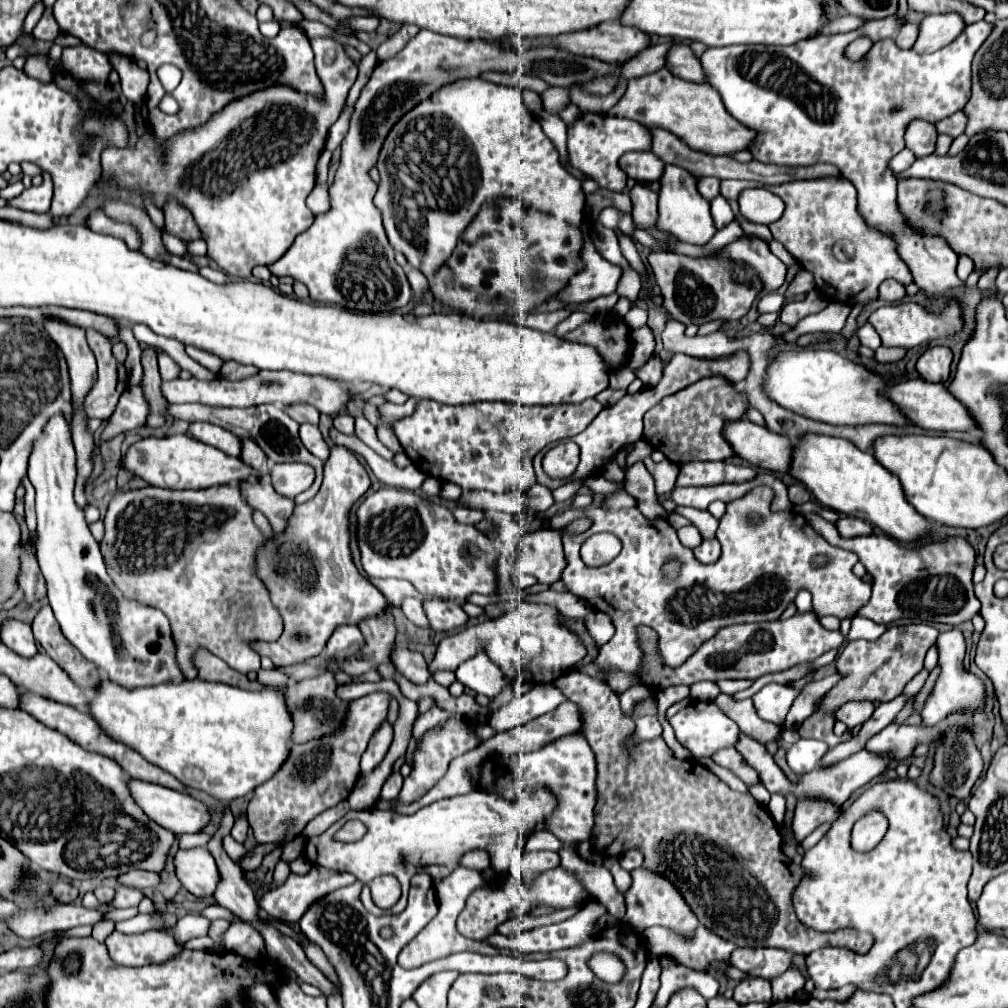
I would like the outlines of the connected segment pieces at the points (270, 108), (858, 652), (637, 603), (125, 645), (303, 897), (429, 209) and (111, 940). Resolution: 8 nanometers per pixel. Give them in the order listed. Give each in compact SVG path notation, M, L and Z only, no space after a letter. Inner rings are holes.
M316 37L310 45L314 49L316 73L324 87L324 97L320 101L316 95L300 93L288 85L272 85L230 101L204 125L176 133L176 137L164 141L164 145L158 145L152 131L144 129L142 137L132 147L110 147L102 153L104 179L130 191L150 193L152 203L158 209L170 199L188 207L208 245L208 257L226 271L226 275L246 279L256 265L272 265L290 249L296 235L304 233L314 221L312 211L306 207L306 197L316 183L316 163L324 149L328 129L338 119L346 95L358 75L356 63L334 39Z
M892 625L888 627L882 637L878 637L876 641L848 641L844 651L840 653L840 657L836 659L836 671L842 675L842 679L824 695L824 699L820 701L820 709L816 713L812 713L800 727L798 733L804 739L818 739L828 743L830 747L838 745L844 741L851 739L852 735L849 731L842 736L834 735L832 727L836 723L834 711L838 707L842 707L848 701L892 701L896 699L904 685L922 671L922 663L924 663L924 655L926 651L936 643L938 631L930 625ZM916 629L916 631L912 631Z
M754 487L744 497L726 503L726 513L718 527L722 555L714 565L698 563L692 549L682 545L664 519L646 519L636 507L620 511L606 511L602 507L568 509L562 515L552 517L550 527L560 531L570 525L570 519L586 517L592 521L590 529L580 535L562 535L568 559L562 581L570 593L586 599L596 611L608 611L616 627L616 635L600 647L596 663L582 667L582 671L604 679L602 669L612 665L612 669L632 673L634 683L638 685L638 667L642 657L636 635L638 625L650 625L658 633L664 663L668 667L678 667L700 647L700 643L714 637L722 627L778 619L800 589L808 589L812 593L814 611L820 617L854 617L870 601L872 593L870 585L852 573L852 567L858 563L858 555L830 545L800 513L772 513L772 499L774 491L770 487ZM750 513L758 513L762 521L758 525L746 523L746 515ZM602 531L616 535L622 541L622 551L608 565L586 567L580 559L582 539ZM818 553L830 557L830 565L826 569L814 569L810 565L812 557ZM672 557L680 559L682 565L676 579L666 579L662 567L666 565L666 559Z
M52 417L44 437L36 441L28 463L28 479L36 489L36 561L46 579L48 601L64 637L86 659L96 663L104 677L124 687L134 689L164 681L182 681L184 675L174 661L176 649L164 613L124 599L106 573L98 541L92 537L84 519L84 509L74 501L76 453L64 417ZM96 581L108 587L108 595L116 603L114 615L108 613L108 603L98 593Z
M314 865L308 875L290 875L282 887L268 891L268 893L260 899L260 907L262 907L272 919L278 919L278 921L284 921L284 923L296 923L296 921L300 921L300 917L306 913L306 909L308 909L314 901L318 901L320 897L326 897L328 893L332 893L332 891L336 891L336 889L340 889L340 887L352 885L354 881L356 881L356 877L352 877L352 875L348 875L348 873L336 873L336 871L330 871L330 869L324 869L324 867Z
M476 77L454 81L450 85L444 85L442 89L436 89L432 97L418 103L414 109L402 115L398 123L394 123L380 149L376 167L380 171L380 185L374 203L382 211L386 235L392 247L404 253L408 263L420 269L426 277L432 277L432 273L436 273L436 269L452 255L462 229L466 229L466 225L476 217L484 201L492 197L520 197L524 205L540 209L544 213L552 213L554 217L560 217L562 221L568 221L570 225L576 225L586 233L586 243L582 249L584 269L576 277L572 277L568 287L562 289L556 299L574 305L616 291L622 269L602 259L594 249L594 243L588 235L590 223L584 215L586 195L582 191L582 183L560 165L558 149L544 135L534 115L526 109L516 87L496 85Z
M114 931L106 939L106 949L116 965L128 967L162 963L180 951L174 939L160 931L146 931L140 935L124 935Z

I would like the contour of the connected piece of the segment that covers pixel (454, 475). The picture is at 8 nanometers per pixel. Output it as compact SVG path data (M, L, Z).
M596 399L544 407L504 401L482 401L470 405L418 401L412 415L394 423L394 433L404 453L424 475L452 481L462 489L486 489L492 493L524 491L536 483L532 469L534 455L550 443L570 439L584 431L602 407L604 405Z

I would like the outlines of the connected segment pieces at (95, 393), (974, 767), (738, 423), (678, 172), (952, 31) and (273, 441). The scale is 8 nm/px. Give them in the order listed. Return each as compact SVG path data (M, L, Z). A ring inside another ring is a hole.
M88 329L86 339L98 361L98 381L84 399L84 415L106 421L112 415L116 401L128 387L128 375L126 367L116 361L112 353L112 341L106 335Z
M956 733L956 737L948 737L944 745L938 745L930 781L936 787L942 787L950 797L966 799L982 773L982 765L974 737L968 737L968 733Z
M748 419L728 421L722 435L730 443L734 455L760 469L786 473L792 453L792 443L786 437L776 435Z
M666 165L664 175L660 179L660 201L658 201L658 229L662 233L674 235L678 241L692 243L704 247L716 233L712 215L708 211L708 201L702 199L702 195L696 189L696 177L690 173L684 173L684 169L676 169L674 165Z
M942 13L942 15L926 15L918 25L918 39L912 47L914 53L934 53L946 45L950 45L960 31L964 29L964 21L956 13Z
M170 405L168 415L176 417L176 419L184 419L184 421L210 421L216 423L220 427L224 427L226 431L250 439L254 441L268 457L270 463L290 463L290 461L298 461L298 463L308 463L314 467L316 471L316 479L314 479L314 487L310 487L306 493L300 493L294 497L294 503L306 503L308 499L312 499L322 483L322 461L318 457L314 457L300 441L298 437L298 423L288 417L288 413L284 409L280 409L278 405L252 405L246 409L226 409L226 407L204 407L204 405Z

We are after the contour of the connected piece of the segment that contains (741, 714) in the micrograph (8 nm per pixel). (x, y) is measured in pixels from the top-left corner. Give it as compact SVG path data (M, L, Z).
M720 695L716 699L716 705L740 727L742 733L748 733L748 735L760 739L762 743L768 743L768 741L780 737L780 725L760 719L752 705L752 699L732 701L732 697Z

